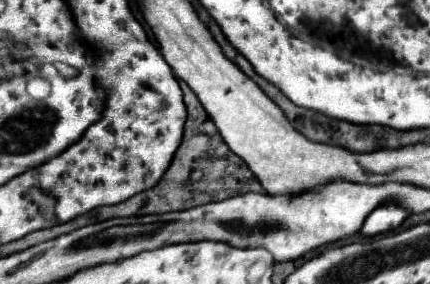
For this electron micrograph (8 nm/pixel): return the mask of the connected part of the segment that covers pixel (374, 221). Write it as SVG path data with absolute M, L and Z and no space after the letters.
M385 203L381 207L377 207L363 223L363 229L361 229L361 235L365 237L375 237L379 233L387 233L387 231L393 231L397 229L403 219L407 217L407 211L397 207L395 203Z

